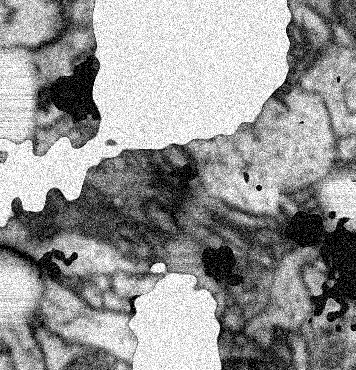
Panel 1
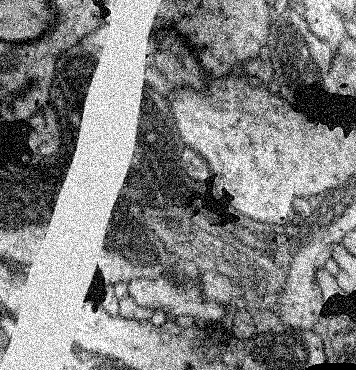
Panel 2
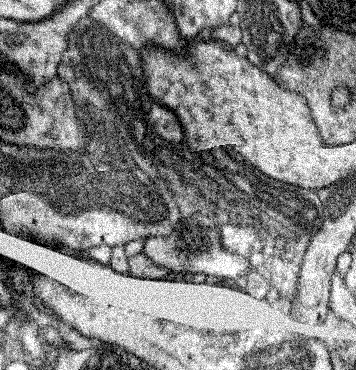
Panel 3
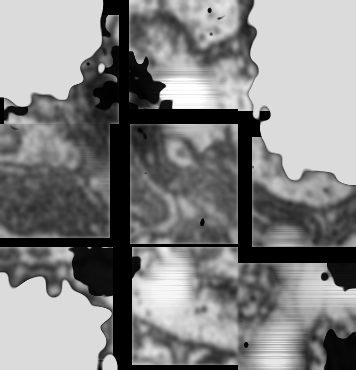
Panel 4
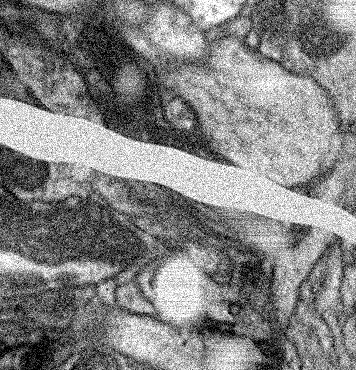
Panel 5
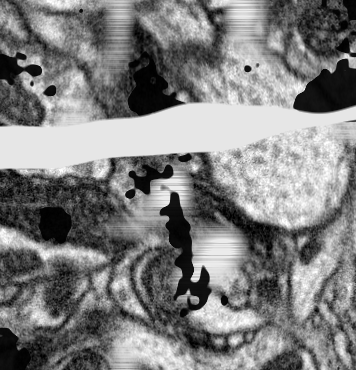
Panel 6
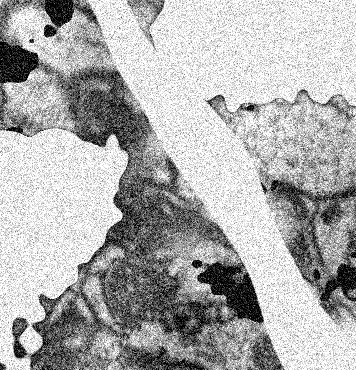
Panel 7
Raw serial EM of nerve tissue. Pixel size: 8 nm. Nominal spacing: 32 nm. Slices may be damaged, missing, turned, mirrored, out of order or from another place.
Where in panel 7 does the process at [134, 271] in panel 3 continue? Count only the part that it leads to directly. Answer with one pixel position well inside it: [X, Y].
[92, 290]

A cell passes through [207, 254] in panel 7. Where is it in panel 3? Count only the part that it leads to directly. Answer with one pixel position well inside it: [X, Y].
[240, 238]

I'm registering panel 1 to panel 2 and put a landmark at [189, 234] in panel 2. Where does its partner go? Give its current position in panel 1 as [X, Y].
[180, 226]

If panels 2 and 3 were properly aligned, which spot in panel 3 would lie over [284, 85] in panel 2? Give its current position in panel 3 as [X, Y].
[251, 49]

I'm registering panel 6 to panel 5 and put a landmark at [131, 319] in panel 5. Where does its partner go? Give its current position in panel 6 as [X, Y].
[123, 321]

